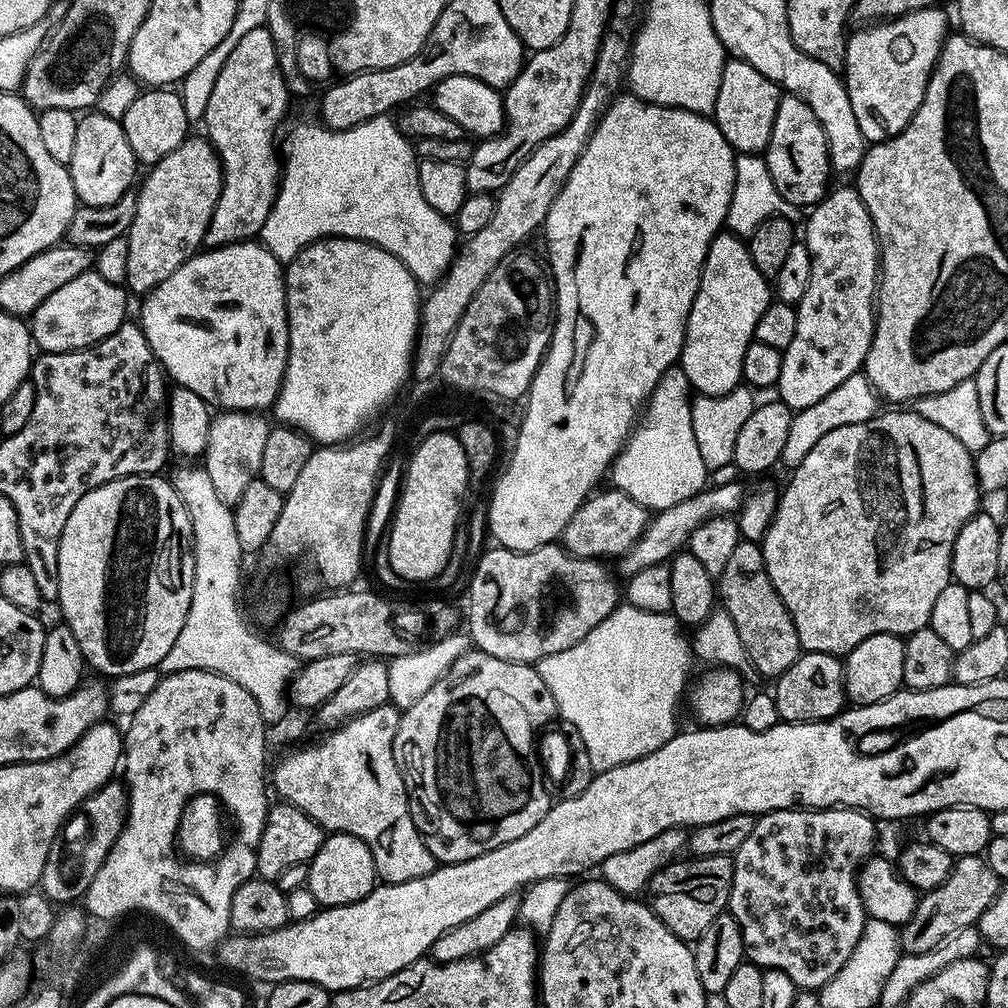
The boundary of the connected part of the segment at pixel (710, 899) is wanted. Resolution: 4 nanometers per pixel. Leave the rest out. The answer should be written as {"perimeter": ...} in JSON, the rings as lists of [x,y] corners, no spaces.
{"perimeter":[[[701,856],[673,862],[652,874],[646,884],[646,903],[652,913],[682,940],[695,941],[728,907],[732,862],[726,856]]]}

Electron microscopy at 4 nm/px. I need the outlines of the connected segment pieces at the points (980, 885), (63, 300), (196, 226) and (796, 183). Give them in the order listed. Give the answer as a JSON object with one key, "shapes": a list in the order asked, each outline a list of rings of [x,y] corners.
{"shapes":[[[[983,855],[962,856],[953,863],[950,874],[942,886],[923,893],[916,901],[914,914],[899,929],[901,949],[905,953],[929,952],[958,930],[979,925],[982,914],[1000,892],[1002,882],[985,862]]],[[[95,270],[83,272],[74,282],[66,282],[34,310],[30,317],[33,345],[41,353],[78,352],[102,342],[126,322],[129,293],[114,282],[106,282]]],[[[196,134],[189,135],[178,150],[170,150],[166,158],[151,165],[147,172],[148,177],[139,181],[134,222],[126,233],[130,246],[126,288],[132,294],[153,292],[178,266],[201,251],[224,181],[215,148],[203,135]]],[[[791,94],[781,95],[778,114],[774,114],[774,130],[770,134],[766,159],[770,178],[774,178],[774,186],[778,186],[778,194],[782,194],[786,202],[797,206],[815,206],[829,191],[828,176],[833,175],[833,170],[828,157],[826,134],[818,118],[814,118],[814,110],[810,110],[802,98]]]]}

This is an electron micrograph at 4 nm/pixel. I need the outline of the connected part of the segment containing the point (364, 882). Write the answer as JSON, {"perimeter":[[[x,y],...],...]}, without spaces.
{"perimeter":[[[345,832],[325,835],[322,846],[308,861],[307,887],[314,894],[317,905],[324,908],[337,908],[350,902],[366,898],[378,883],[376,863],[372,851],[357,836]]]}

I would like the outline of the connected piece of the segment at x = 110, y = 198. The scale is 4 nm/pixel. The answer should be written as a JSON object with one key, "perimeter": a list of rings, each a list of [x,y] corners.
{"perimeter":[[[99,110],[89,111],[79,117],[78,135],[74,137],[74,154],[66,170],[72,179],[75,199],[81,205],[110,206],[110,202],[118,202],[118,198],[122,198],[133,187],[137,179],[136,168],[138,161],[134,150],[130,150],[130,142],[126,142],[124,126],[120,120],[110,118]]]}

